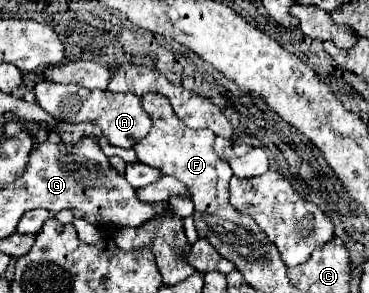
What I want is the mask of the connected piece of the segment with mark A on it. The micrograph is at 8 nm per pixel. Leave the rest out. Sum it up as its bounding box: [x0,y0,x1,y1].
[35,81,151,149]

